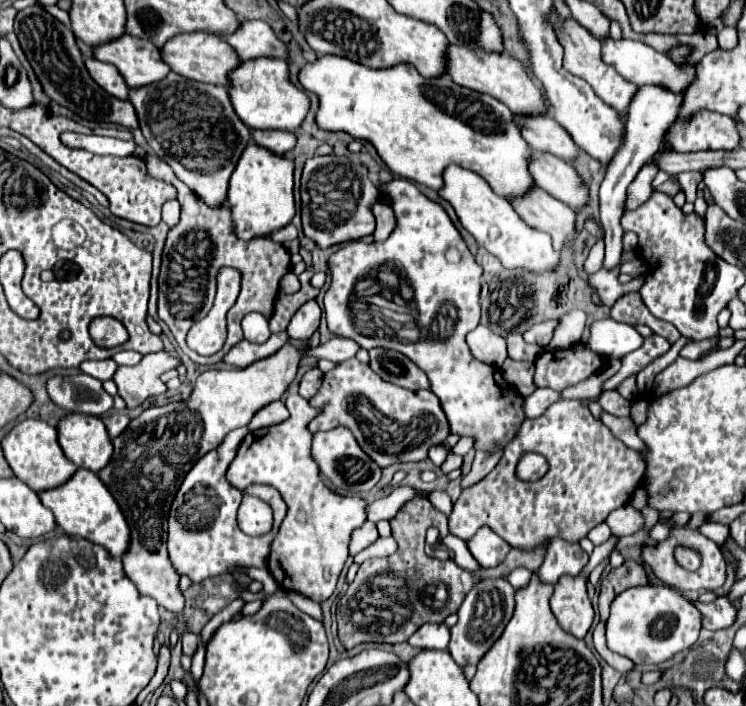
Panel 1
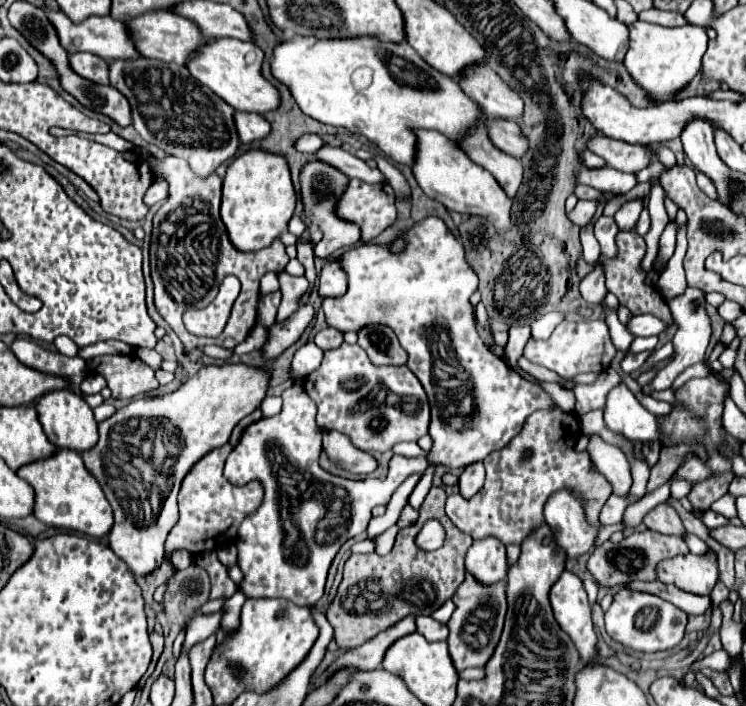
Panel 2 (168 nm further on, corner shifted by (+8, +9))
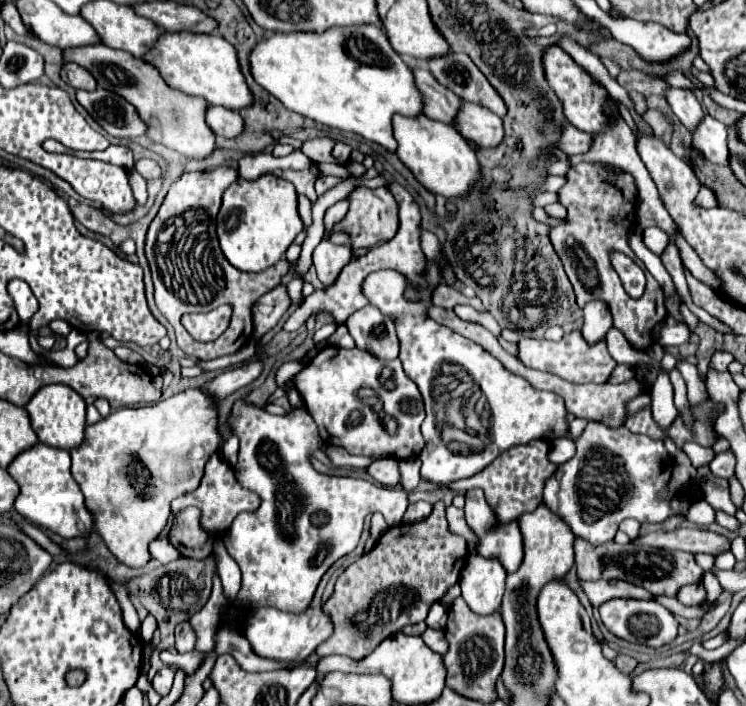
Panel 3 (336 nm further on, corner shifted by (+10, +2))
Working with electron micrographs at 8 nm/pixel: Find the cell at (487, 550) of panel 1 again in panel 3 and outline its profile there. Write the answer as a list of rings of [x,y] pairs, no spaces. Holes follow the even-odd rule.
[[[481,554],[469,556],[459,578],[461,596],[473,612],[491,614],[499,610],[505,592],[505,576],[507,572],[499,560],[483,558]]]

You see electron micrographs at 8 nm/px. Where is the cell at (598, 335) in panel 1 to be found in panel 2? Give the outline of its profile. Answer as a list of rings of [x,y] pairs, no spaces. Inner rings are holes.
[[[637,315],[637,317],[631,317],[627,327],[631,333],[639,337],[651,337],[651,335],[661,335],[663,331],[667,331],[669,325],[655,315]]]

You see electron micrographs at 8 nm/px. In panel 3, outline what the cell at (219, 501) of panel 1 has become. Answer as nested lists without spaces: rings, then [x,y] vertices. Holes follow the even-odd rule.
[[[213,454],[205,466],[205,476],[199,484],[199,488],[191,494],[185,494],[185,496],[179,496],[173,500],[171,504],[171,514],[173,514],[173,520],[177,518],[177,514],[181,510],[185,510],[187,506],[195,506],[201,510],[201,528],[205,532],[211,532],[211,534],[223,534],[229,530],[233,518],[241,512],[253,512],[257,506],[259,506],[259,496],[255,492],[249,492],[245,490],[243,486],[237,484],[235,476],[233,476],[233,470],[231,466],[219,456],[219,454]]]

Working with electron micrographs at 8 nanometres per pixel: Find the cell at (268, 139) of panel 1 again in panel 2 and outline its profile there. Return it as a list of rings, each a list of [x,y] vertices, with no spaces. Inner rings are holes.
[[[235,111],[233,117],[235,117],[239,141],[243,145],[249,145],[251,141],[257,141],[259,137],[265,137],[269,133],[267,121],[263,121],[263,117],[257,113],[237,113]]]

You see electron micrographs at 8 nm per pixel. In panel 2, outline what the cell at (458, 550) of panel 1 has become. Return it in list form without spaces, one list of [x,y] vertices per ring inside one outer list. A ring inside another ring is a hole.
[[[463,581],[461,587],[453,595],[455,611],[447,623],[449,627],[449,649],[455,669],[461,673],[467,667],[483,667],[491,659],[505,621],[507,601],[505,601],[505,581],[499,581],[499,585],[479,585],[477,581]]]

